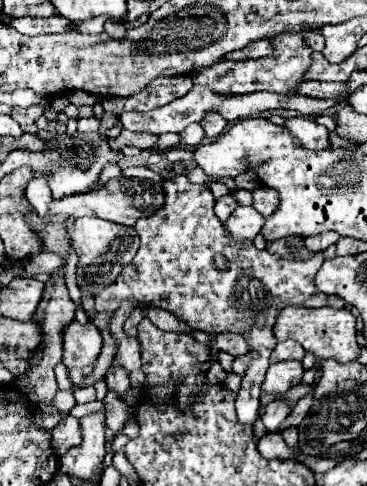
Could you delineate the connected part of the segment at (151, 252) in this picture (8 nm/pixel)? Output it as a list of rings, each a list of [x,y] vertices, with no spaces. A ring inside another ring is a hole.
[[[175,174],[173,178],[165,180],[163,188],[167,190],[167,202],[163,210],[149,218],[141,218],[135,224],[135,230],[141,238],[139,252],[135,260],[117,276],[115,282],[105,286],[95,296],[95,310],[97,312],[113,312],[115,300],[133,300],[139,304],[153,304],[159,308],[165,308],[173,312],[181,322],[185,322],[193,330],[203,330],[209,334],[221,334],[226,332],[239,332],[245,334],[253,362],[249,370],[243,376],[243,386],[237,392],[235,408],[237,408],[237,420],[239,424],[255,424],[259,420],[259,396],[261,396],[261,382],[265,378],[271,350],[275,348],[277,340],[271,332],[271,326],[275,324],[275,318],[279,310],[287,306],[303,306],[303,302],[309,302],[309,308],[321,308],[325,306],[327,296],[317,290],[313,278],[323,264],[323,254],[315,252],[307,260],[285,260],[279,254],[271,254],[267,250],[257,250],[251,240],[237,240],[233,242],[223,224],[213,214],[215,198],[205,184],[193,184],[185,174]]]

